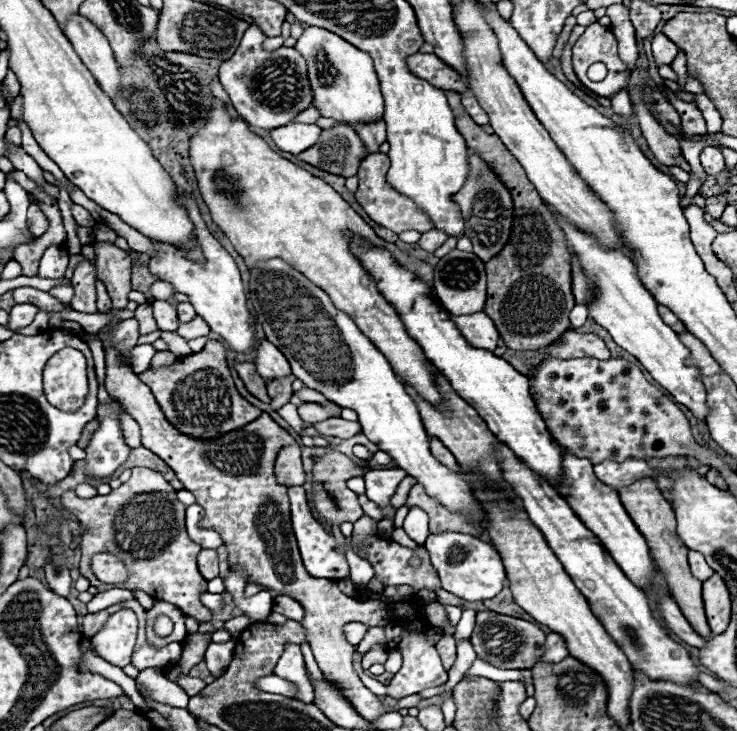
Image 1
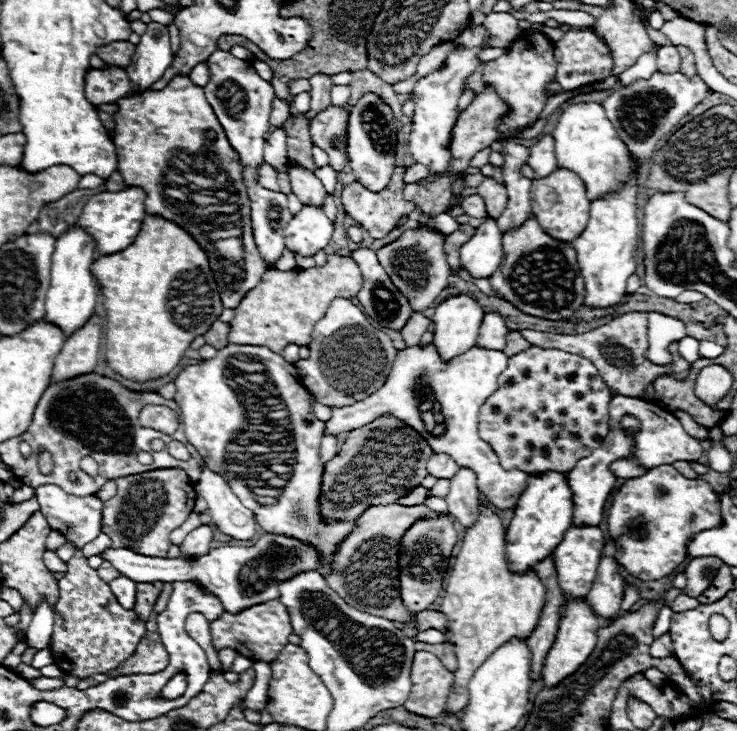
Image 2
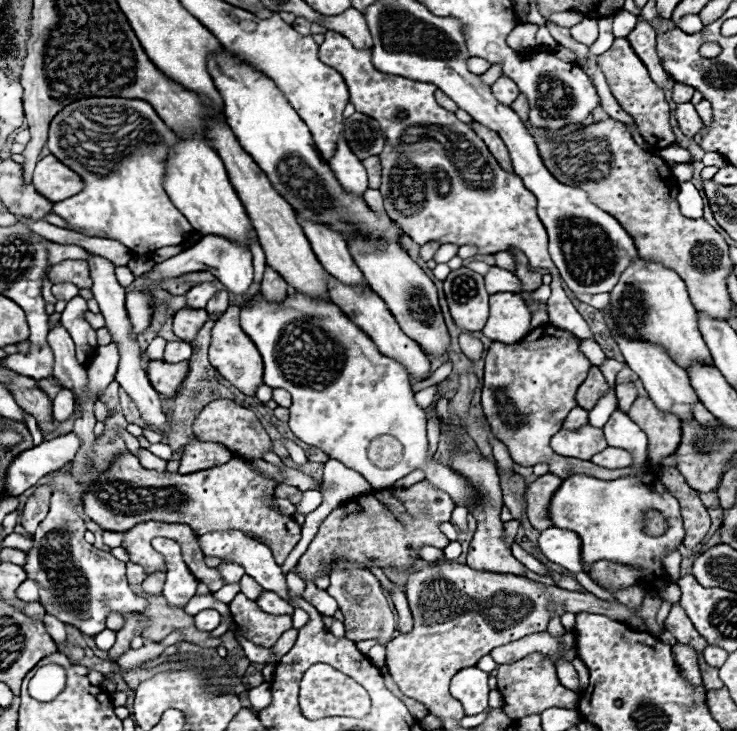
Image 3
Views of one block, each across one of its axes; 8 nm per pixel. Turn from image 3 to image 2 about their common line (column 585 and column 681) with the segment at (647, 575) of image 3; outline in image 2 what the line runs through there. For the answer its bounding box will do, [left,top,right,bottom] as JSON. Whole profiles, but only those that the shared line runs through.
[608,466,720,580]

